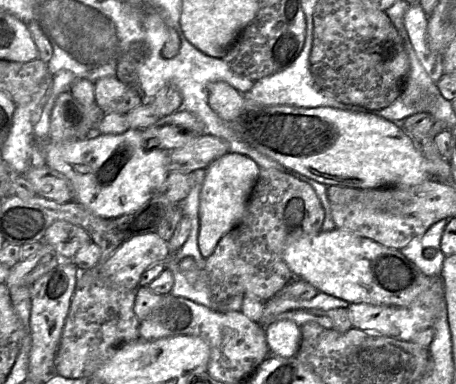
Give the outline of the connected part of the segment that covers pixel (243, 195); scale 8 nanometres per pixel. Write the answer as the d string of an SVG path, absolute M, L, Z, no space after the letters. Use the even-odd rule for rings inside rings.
M233 152L226 153L206 168L206 176L200 194L198 238L200 252L205 258L212 255L220 239L244 216L260 170L260 166L250 157Z

